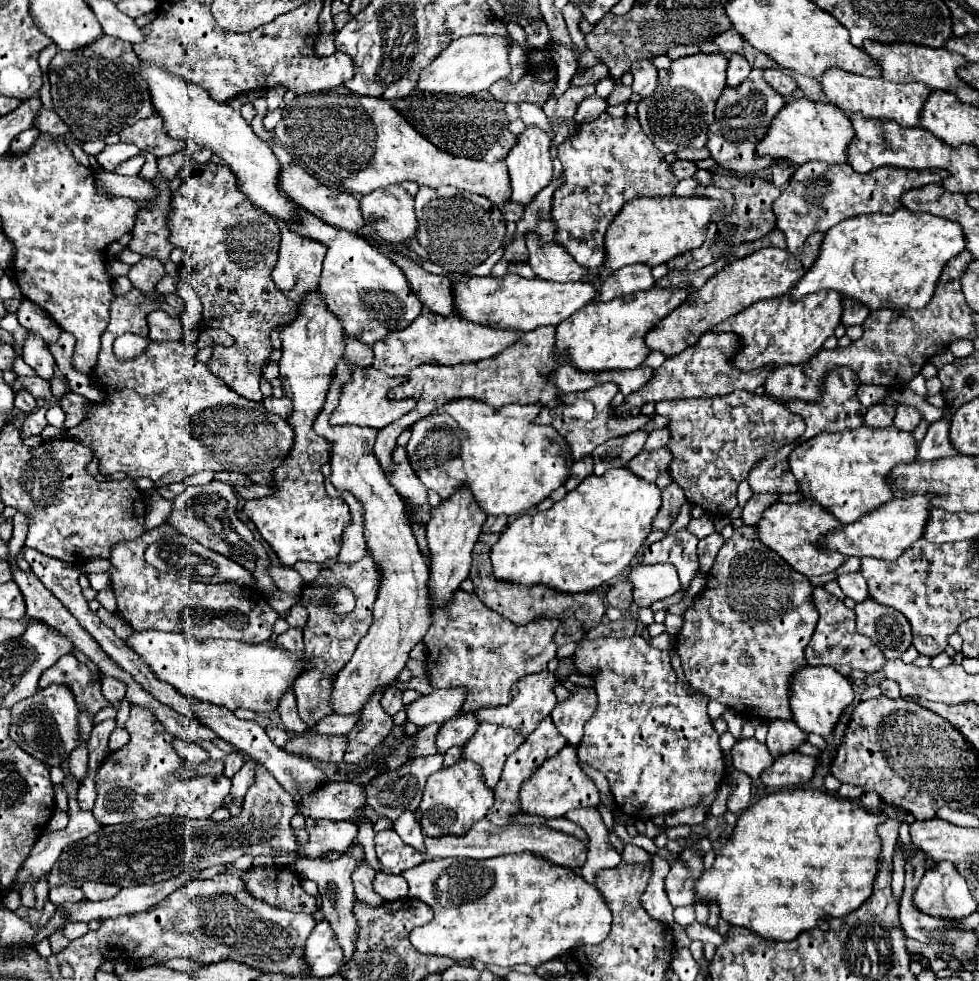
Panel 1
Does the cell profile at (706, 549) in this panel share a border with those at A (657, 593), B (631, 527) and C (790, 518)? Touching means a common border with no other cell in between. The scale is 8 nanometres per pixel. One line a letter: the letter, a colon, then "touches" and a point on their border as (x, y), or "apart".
A: apart
B: apart
C: apart

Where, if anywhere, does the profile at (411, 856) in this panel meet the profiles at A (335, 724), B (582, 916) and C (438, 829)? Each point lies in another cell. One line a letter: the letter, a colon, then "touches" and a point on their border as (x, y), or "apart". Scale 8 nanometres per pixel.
A: apart
B: touches (415, 866)
C: apart

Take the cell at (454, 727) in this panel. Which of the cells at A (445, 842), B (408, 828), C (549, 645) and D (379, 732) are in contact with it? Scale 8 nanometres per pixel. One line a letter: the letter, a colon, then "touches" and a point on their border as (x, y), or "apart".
A: apart
B: apart
C: touches (466, 712)
D: apart

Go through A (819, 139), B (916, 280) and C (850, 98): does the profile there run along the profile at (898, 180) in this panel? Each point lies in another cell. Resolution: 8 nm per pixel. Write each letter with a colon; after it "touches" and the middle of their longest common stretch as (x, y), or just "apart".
A: touches (821, 163)
B: touches (862, 214)
C: apart

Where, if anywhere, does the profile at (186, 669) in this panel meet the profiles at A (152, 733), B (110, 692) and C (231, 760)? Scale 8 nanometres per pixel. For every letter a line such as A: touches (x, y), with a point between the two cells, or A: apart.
A: apart
B: apart
C: apart

